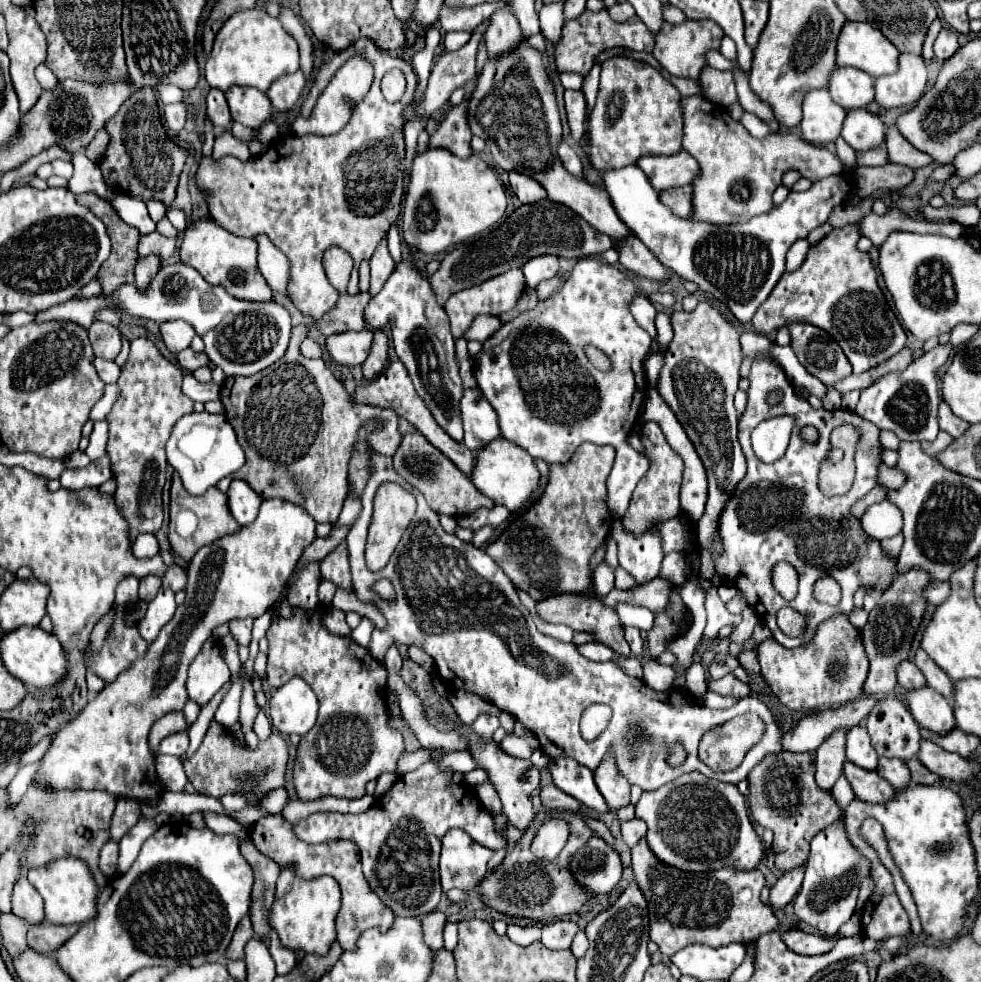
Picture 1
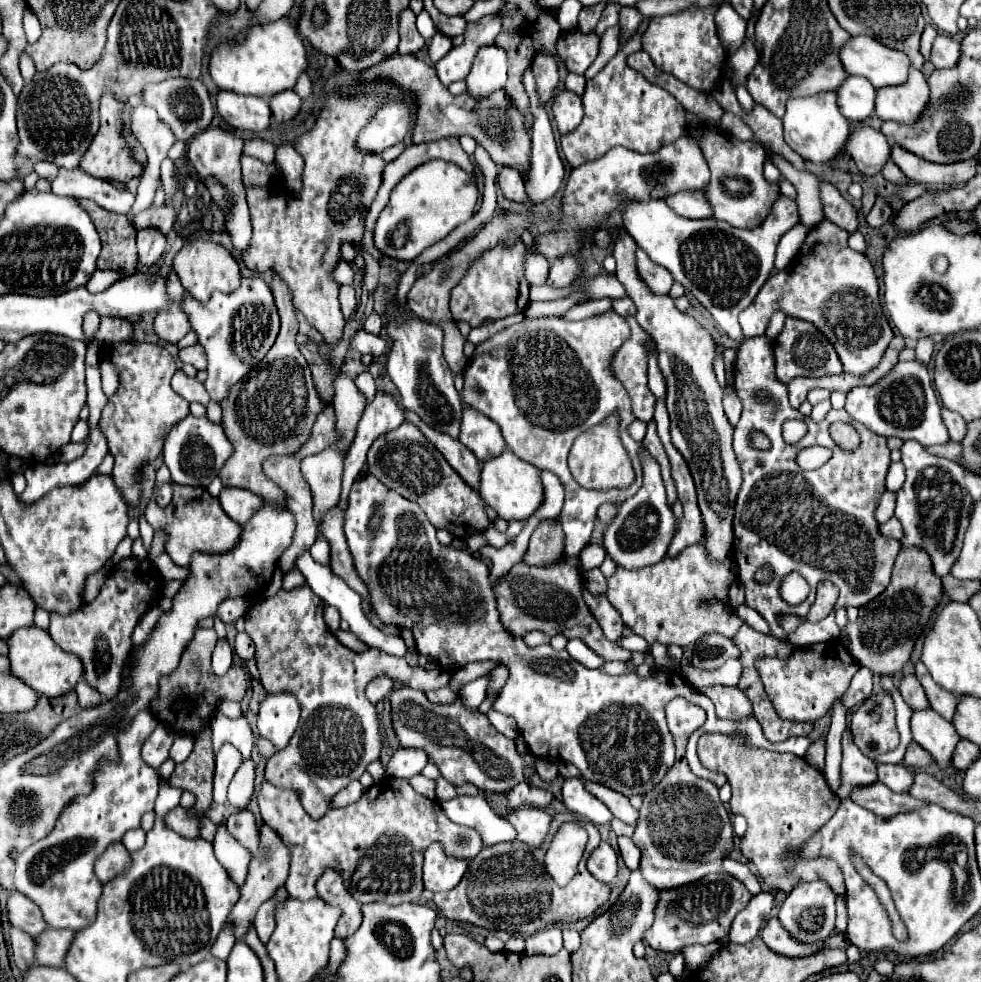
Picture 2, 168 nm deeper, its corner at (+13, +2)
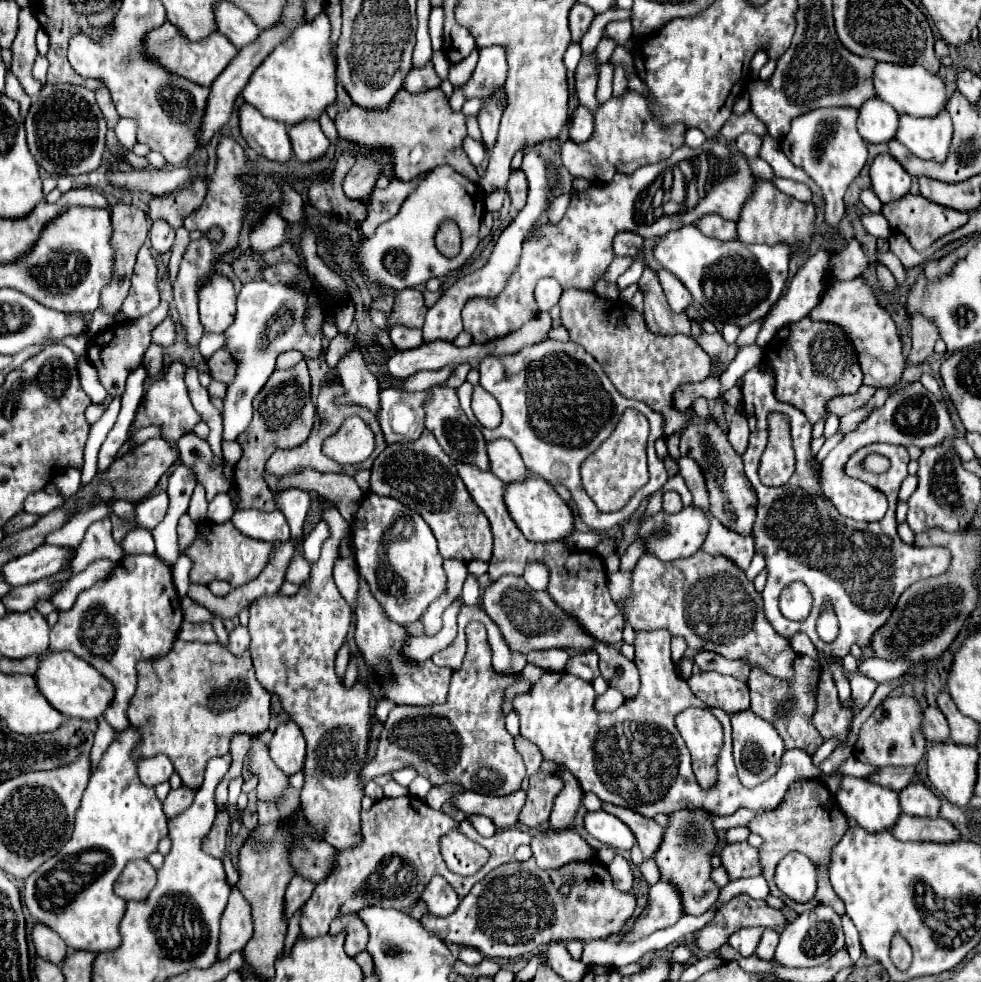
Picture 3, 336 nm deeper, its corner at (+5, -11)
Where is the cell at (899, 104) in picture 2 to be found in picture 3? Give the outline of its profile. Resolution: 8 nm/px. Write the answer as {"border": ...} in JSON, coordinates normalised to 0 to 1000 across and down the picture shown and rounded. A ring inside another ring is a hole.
{"border":[[[964,112],[954,120],[932,120],[917,116],[917,132],[913,143],[917,143],[940,163],[962,165],[970,145],[970,122]]]}

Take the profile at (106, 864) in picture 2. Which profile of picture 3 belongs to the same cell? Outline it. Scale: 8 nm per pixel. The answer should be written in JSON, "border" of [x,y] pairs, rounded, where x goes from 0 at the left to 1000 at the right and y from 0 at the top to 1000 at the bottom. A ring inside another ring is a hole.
{"border":[[[135,876],[122,890],[116,908],[126,916],[147,916],[159,900],[159,886],[151,876]]]}

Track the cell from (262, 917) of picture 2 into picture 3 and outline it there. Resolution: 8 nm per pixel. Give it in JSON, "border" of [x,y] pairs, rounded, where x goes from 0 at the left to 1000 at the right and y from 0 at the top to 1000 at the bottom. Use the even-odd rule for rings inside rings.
{"border":[[[300,892],[292,904],[292,935],[296,935],[312,916],[318,912],[318,904],[322,900],[310,896],[310,892]]]}

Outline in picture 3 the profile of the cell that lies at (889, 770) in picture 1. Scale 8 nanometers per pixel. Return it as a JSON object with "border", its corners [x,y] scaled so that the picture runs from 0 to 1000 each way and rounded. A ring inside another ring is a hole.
{"border":[[[926,798],[917,809],[919,827],[936,833],[956,833],[958,813],[942,798]]]}

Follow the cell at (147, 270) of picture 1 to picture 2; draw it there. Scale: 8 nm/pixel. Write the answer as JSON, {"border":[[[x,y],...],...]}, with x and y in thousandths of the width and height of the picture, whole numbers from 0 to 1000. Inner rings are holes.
{"border":[[[147,233],[141,237],[141,268],[157,270],[169,252],[169,243],[161,233]]]}

